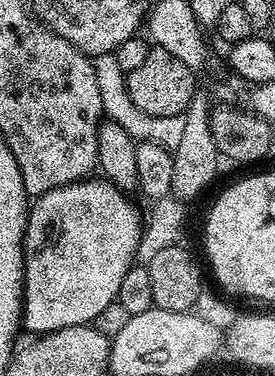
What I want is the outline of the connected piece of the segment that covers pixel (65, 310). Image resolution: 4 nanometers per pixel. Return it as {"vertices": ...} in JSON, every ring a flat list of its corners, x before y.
{"vertices":[[92,176,82,182,74,182,61,188,53,188,49,192,38,195,30,203,27,215,27,231,23,237,23,321,21,323,24,331,32,330,32,335,40,336,53,333,61,328,70,326,85,326,91,324,99,312,108,308,109,304,116,301,119,297,119,282,124,279,125,272,136,265,139,241,142,239,144,228,144,215,133,203,130,202,128,195,122,190,118,190,111,182,99,176]]}

